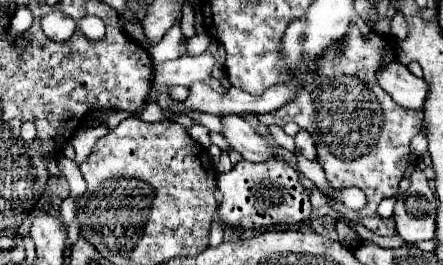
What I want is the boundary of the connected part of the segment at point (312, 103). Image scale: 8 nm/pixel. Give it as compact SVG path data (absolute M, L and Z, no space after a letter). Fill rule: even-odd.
M354 24L348 30L348 36L344 38L344 48L340 48L340 44L334 44L328 50L328 56L324 56L320 62L316 62L316 66L300 68L300 72L292 74L298 80L304 80L304 92L300 92L300 96L296 96L296 100L292 100L292 104L288 104L288 108L280 108L280 112L270 112L264 116L258 116L258 120L264 126L280 126L282 128L286 122L296 122L298 126L308 130L316 142L316 148L318 148L316 160L326 174L328 186L334 192L356 186L366 194L366 200L368 200L362 210L350 210L342 202L334 202L334 194L326 194L328 202L334 206L338 216L348 218L348 220L358 222L358 224L364 224L366 228L370 228L378 236L394 236L396 234L396 224L380 218L376 208L384 198L398 196L398 182L402 180L404 172L416 162L416 158L410 152L410 140L420 132L420 112L400 108L376 84L376 78L374 78L376 68L380 68L382 64L386 64L390 60L394 60L392 42L388 38L382 38L376 34L370 34L370 38L364 40L358 26Z

